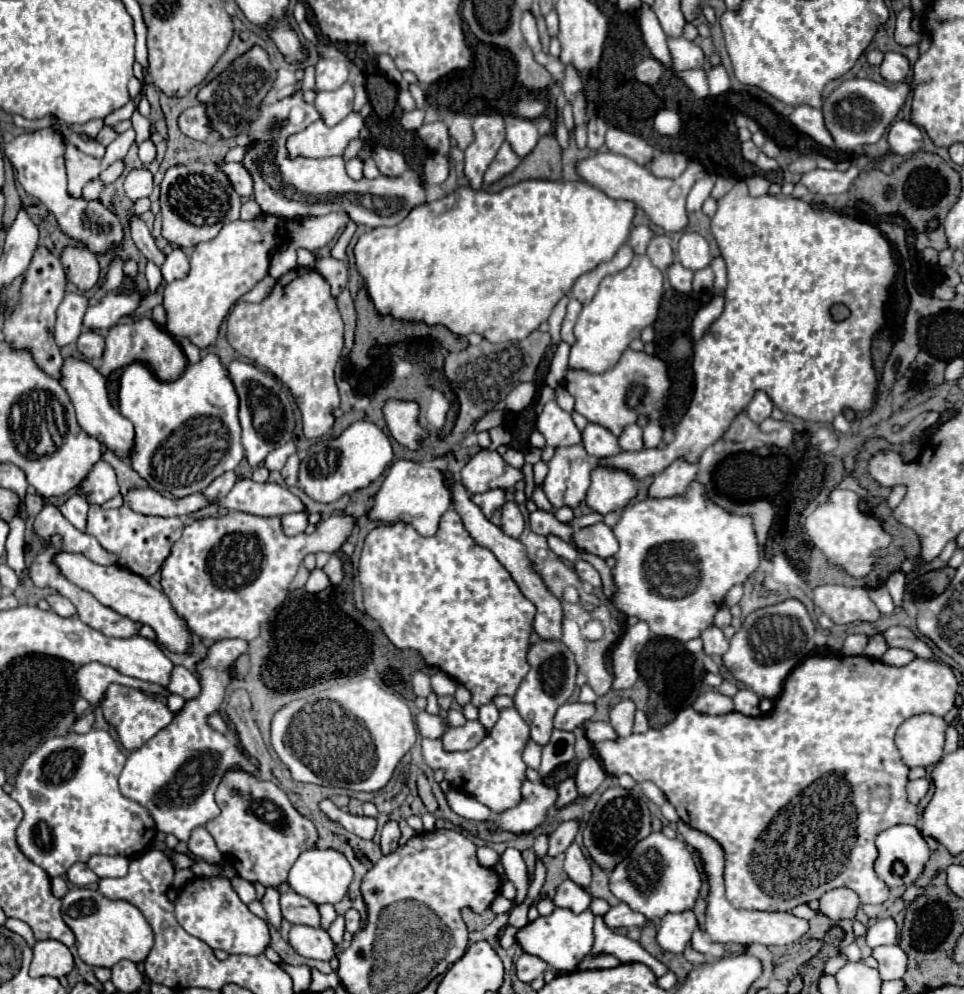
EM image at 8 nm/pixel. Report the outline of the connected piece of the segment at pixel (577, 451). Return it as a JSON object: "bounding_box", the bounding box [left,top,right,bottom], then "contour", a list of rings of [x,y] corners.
{"bounding_box":[544,444,592,508],"contour":[[[582,444],[556,448],[554,458],[548,462],[548,474],[544,478],[544,492],[554,508],[576,508],[590,486],[592,460]]]}

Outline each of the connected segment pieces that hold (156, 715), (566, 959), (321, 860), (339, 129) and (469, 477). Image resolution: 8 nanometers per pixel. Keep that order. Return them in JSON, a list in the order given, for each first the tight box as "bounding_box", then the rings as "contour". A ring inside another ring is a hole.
[{"bounding_box":[102,684,174,750],"contour":[[[110,684],[110,688],[106,690],[106,700],[102,702],[102,712],[104,712],[106,720],[118,730],[120,742],[128,750],[140,748],[154,734],[158,734],[164,726],[168,726],[174,718],[174,714],[168,710],[168,706],[162,704],[160,700],[150,698],[138,690],[128,690],[128,688],[118,686],[118,684]]]},{"bounding_box":[516,908,594,972],"contour":[[[556,908],[548,918],[538,916],[538,920],[520,928],[516,934],[516,940],[520,942],[524,952],[542,958],[550,968],[560,970],[560,972],[574,972],[578,968],[578,962],[584,956],[588,956],[594,946],[592,928],[594,928],[594,914],[590,910],[584,910],[578,916],[566,908]]]},{"bounding_box":[288,850,352,906],"contour":[[[310,850],[310,852],[302,852],[300,858],[292,864],[290,874],[288,874],[290,888],[296,894],[300,894],[300,896],[308,898],[310,902],[314,902],[316,906],[340,902],[344,898],[346,890],[348,890],[350,880],[352,880],[352,866],[336,850]]]},{"bounding_box":[286,112,364,158],"contour":[[[350,112],[336,126],[326,126],[324,120],[312,122],[306,130],[288,138],[286,148],[292,158],[308,156],[308,158],[324,158],[324,156],[342,156],[348,142],[360,136],[364,128],[364,118],[360,112]]]},{"bounding_box":[462,450,522,494],"contour":[[[490,450],[478,452],[462,468],[462,486],[466,486],[466,490],[472,494],[488,492],[492,488],[508,490],[522,478],[522,470],[514,466],[504,468],[502,456]]]}]

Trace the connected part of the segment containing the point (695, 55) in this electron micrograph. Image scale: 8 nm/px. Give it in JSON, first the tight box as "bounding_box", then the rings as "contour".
{"bounding_box":[668,38,706,72],"contour":[[[668,38],[668,48],[672,54],[672,70],[682,72],[682,70],[694,70],[702,68],[706,64],[704,50],[696,46],[694,42],[682,38]]]}

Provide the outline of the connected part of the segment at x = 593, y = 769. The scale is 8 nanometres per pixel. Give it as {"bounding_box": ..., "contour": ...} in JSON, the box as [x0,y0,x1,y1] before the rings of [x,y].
{"bounding_box":[574,756,606,798],"contour":[[[596,756],[582,760],[578,770],[576,770],[576,776],[574,776],[576,786],[578,786],[578,796],[582,796],[582,798],[592,796],[596,792],[596,788],[602,784],[604,778],[606,778],[606,772],[600,766]]]}

